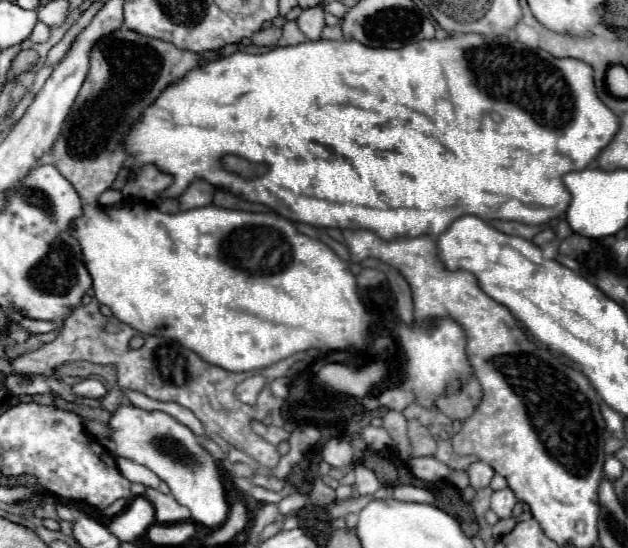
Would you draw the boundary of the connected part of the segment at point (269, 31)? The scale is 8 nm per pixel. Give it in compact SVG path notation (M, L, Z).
M269 26L269 28L265 28L265 30L255 32L253 38L251 38L251 42L257 44L257 46L275 46L277 40L281 38L281 32L283 32L283 30L277 28L277 26Z

